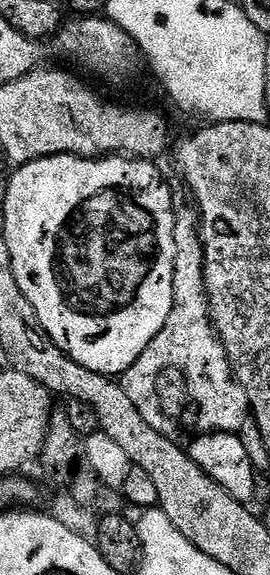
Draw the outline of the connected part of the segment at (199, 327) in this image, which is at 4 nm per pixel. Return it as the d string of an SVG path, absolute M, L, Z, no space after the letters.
M192 207L176 209L175 215L175 274L173 275L173 309L159 334L139 354L139 358L120 377L120 384L127 390L127 398L135 402L139 414L143 414L143 422L151 426L151 430L159 430L159 434L170 438L181 438L184 432L204 434L207 432L240 433L243 422L251 419L247 390L238 382L229 364L229 355L221 345L213 326L213 318L209 314L209 295L205 289L205 247L201 241L199 216Z

